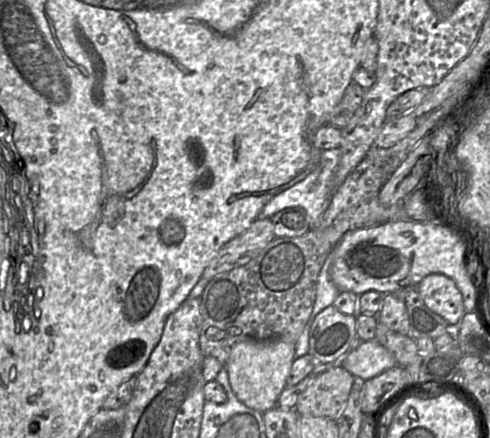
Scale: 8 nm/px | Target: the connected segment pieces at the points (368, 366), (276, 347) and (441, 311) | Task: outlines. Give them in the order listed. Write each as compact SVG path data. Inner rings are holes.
M375 338L351 349L340 364L357 380L371 379L398 365L395 357Z
M247 339L237 342L231 349L225 368L230 386L239 401L261 413L276 406L295 359L296 344L283 339L260 341Z
M432 273L417 285L425 305L444 318L451 327L457 327L466 313L463 296L455 281L446 275Z

